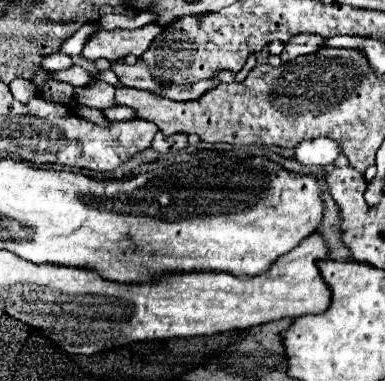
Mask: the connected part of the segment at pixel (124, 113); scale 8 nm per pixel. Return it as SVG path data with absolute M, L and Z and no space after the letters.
M116 106L116 108L104 110L104 116L110 120L128 120L128 118L136 118L136 110L126 106Z

